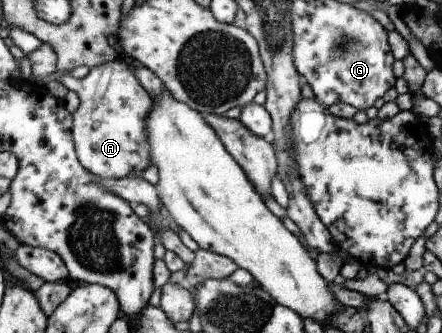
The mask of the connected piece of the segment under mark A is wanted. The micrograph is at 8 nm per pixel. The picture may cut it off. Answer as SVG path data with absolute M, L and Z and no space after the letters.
M122 55L111 63L105 63L90 69L81 77L65 75L60 81L73 91L81 100L79 109L73 113L73 127L71 134L75 145L75 152L79 162L87 171L101 179L122 179L127 177L142 177L143 171L151 166L149 161L149 145L147 145L147 131L145 131L145 119L151 111L151 97L137 81L133 73L132 65L125 65Z

